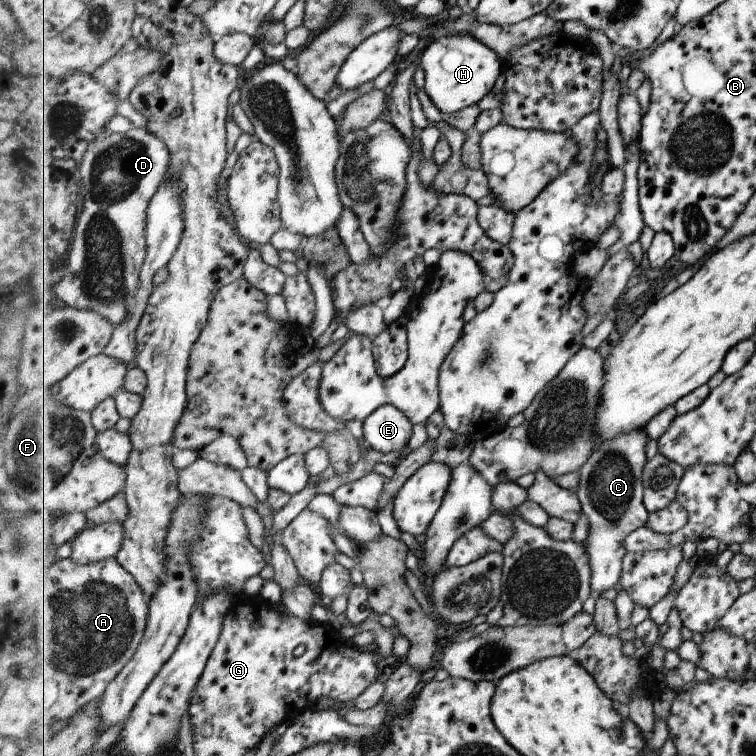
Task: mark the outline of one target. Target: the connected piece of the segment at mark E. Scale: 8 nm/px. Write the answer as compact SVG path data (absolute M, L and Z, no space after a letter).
M393 404L381 406L363 421L363 438L377 452L401 452L413 432L412 420Z

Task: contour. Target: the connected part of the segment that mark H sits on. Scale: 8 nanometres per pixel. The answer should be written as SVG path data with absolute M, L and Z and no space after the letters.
M465 34L435 39L421 52L420 65L425 78L425 89L435 106L445 114L455 114L477 105L491 94L497 78L504 74L507 60L481 40Z

